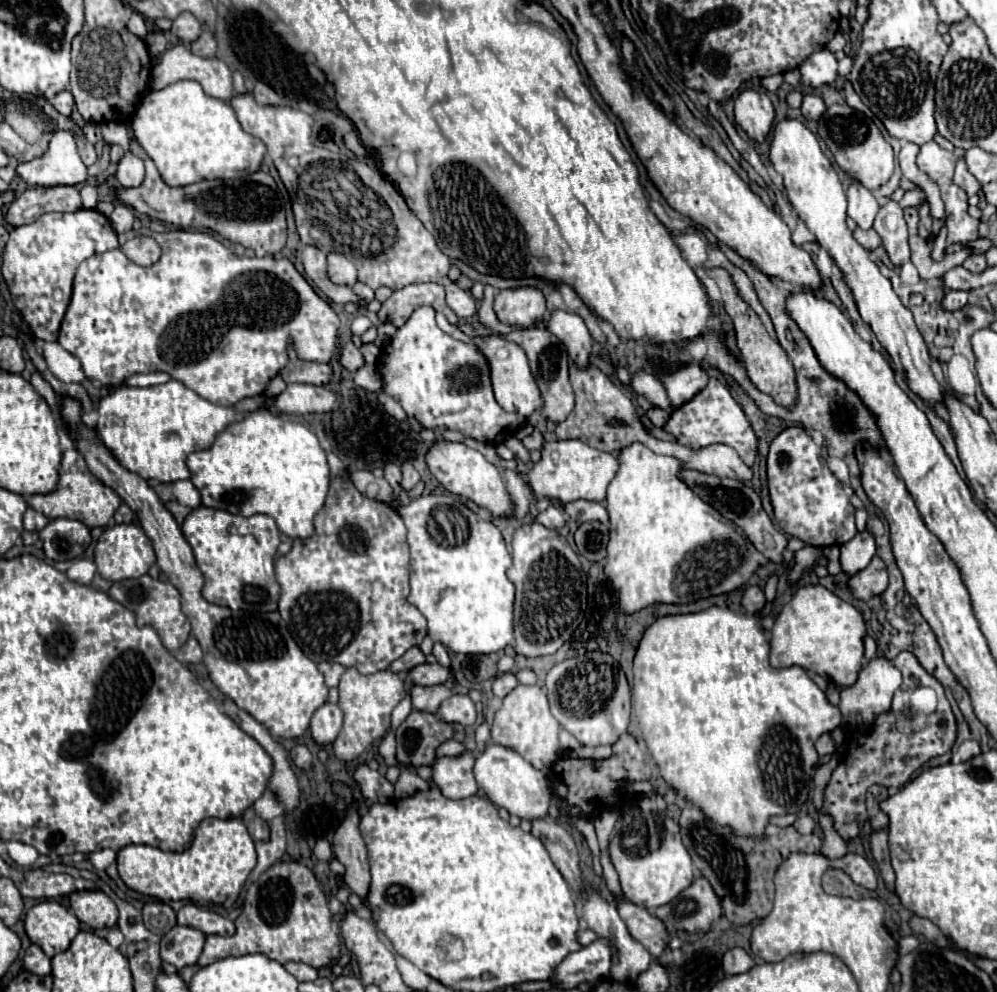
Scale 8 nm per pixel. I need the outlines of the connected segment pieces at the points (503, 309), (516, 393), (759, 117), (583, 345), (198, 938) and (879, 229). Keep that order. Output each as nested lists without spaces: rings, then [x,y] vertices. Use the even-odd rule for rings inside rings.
[[[536,287],[502,289],[496,295],[494,311],[502,323],[516,327],[532,327],[546,313],[546,299]]]
[[[442,313],[436,315],[438,327],[442,331],[446,331],[448,335],[452,335],[454,339],[462,339],[462,341],[472,341],[480,347],[480,351],[486,355],[488,363],[490,363],[490,373],[492,373],[492,387],[494,387],[494,397],[498,401],[498,405],[504,411],[516,411],[522,417],[530,417],[534,411],[538,411],[542,407],[542,393],[538,393],[538,385],[530,373],[530,365],[526,359],[526,353],[522,353],[522,349],[510,341],[506,341],[504,337],[468,337],[464,335],[456,325],[448,323],[446,317]]]
[[[746,89],[734,99],[734,115],[736,123],[748,133],[748,137],[756,141],[764,141],[774,123],[774,107],[772,101],[764,95],[764,105],[760,93]]]
[[[558,309],[558,311],[552,311],[550,317],[546,321],[540,321],[538,325],[544,325],[550,333],[554,333],[564,343],[564,347],[568,349],[568,355],[576,365],[586,367],[590,363],[594,341],[580,315]]]
[[[176,925],[170,929],[160,943],[160,957],[166,963],[172,963],[176,969],[186,965],[196,965],[206,943],[206,935],[192,927]]]
[[[890,199],[884,207],[880,207],[874,221],[874,231],[880,235],[882,245],[894,265],[902,265],[910,259],[908,227],[904,221],[904,209],[898,201]]]

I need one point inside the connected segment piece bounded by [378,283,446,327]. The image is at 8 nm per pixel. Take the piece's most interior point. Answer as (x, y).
(399, 307)

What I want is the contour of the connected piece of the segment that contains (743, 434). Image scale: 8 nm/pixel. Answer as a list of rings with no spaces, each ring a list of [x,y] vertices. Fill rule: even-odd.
[[[710,377],[706,383],[706,389],[696,393],[688,403],[680,405],[672,411],[666,425],[662,427],[666,433],[670,433],[680,445],[686,445],[690,449],[704,449],[712,443],[724,443],[736,449],[736,453],[742,457],[742,461],[752,467],[754,459],[758,455],[758,435],[754,433],[746,413],[738,405],[738,401],[732,397],[728,387],[720,383],[716,377]]]

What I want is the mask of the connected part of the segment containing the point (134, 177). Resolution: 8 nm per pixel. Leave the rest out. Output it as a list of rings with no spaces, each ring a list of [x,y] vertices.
[[[126,151],[116,169],[116,179],[122,187],[138,187],[144,181],[144,163],[134,153]]]

